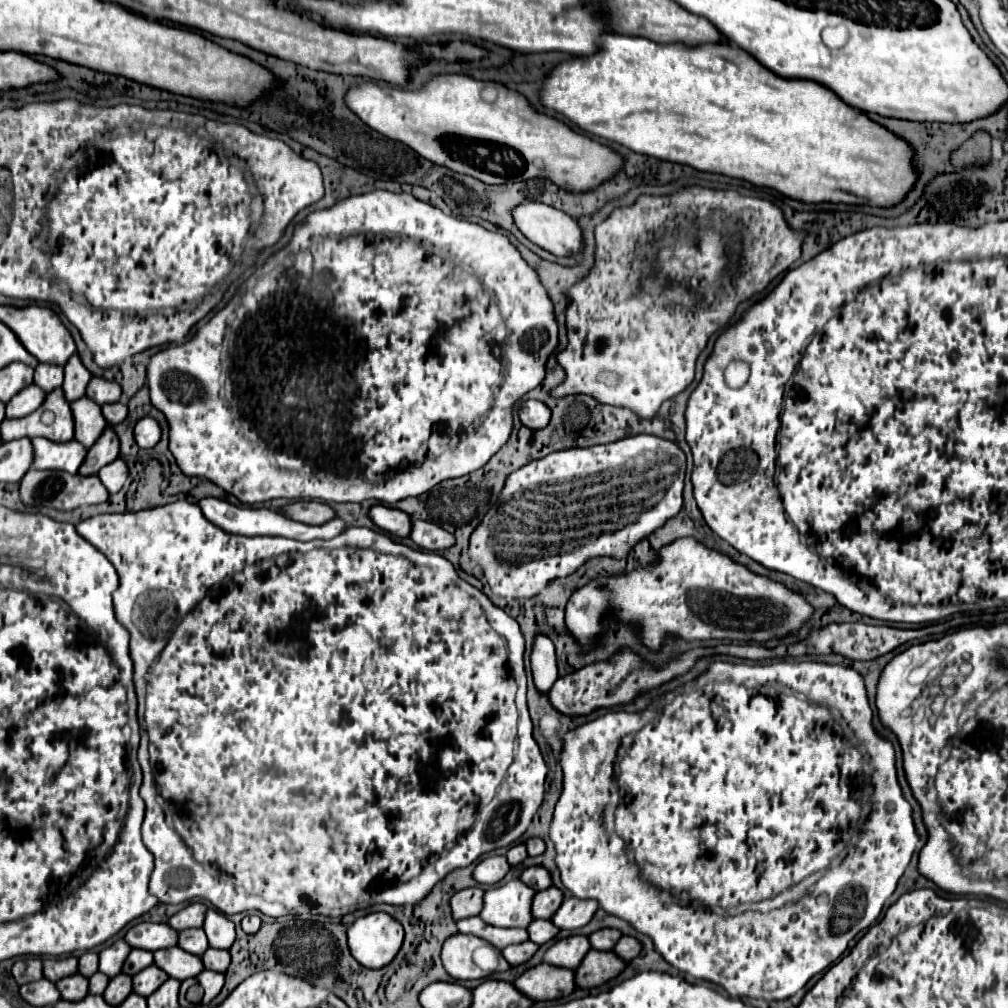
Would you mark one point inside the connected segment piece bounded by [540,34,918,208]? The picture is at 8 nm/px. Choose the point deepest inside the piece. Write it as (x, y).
(714, 107)

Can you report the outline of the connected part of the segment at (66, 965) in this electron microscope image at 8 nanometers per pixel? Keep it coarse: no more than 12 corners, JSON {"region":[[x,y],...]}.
{"region":[[78,958],[44,960],[44,976],[52,982],[78,972]]}

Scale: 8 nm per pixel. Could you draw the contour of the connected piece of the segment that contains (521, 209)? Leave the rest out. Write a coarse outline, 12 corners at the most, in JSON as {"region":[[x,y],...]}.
{"region":[[542,202],[512,210],[520,232],[554,256],[584,250],[578,222]]}

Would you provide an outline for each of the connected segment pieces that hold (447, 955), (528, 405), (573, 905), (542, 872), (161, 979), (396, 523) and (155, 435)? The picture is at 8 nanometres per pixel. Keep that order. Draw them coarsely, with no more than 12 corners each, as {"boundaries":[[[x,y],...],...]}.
{"boundaries":[[[454,934],[444,942],[442,962],[454,980],[484,978],[472,952],[486,940]],[[526,400],[518,416],[526,428],[540,430],[550,422],[550,408]],[[566,898],[552,922],[562,930],[586,926],[596,900]],[[530,866],[520,880],[534,890],[552,886],[544,866]],[[152,964],[138,972],[134,992],[146,998],[168,980],[168,974]],[[372,506],[374,524],[394,536],[408,538],[412,520],[406,512]],[[146,416],[136,422],[134,436],[140,448],[154,448],[160,426]]]}

